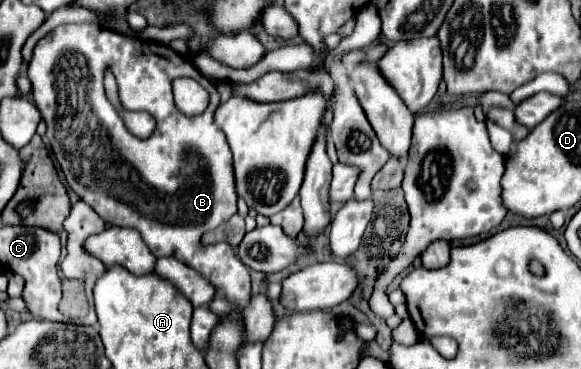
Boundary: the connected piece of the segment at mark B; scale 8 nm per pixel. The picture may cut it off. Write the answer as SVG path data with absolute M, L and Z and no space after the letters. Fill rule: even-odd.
M63 24L45 34L33 50L33 58L29 62L29 80L33 80L33 100L47 124L49 144L71 190L83 202L87 202L105 222L139 230L143 242L151 248L151 252L155 252L157 258L173 256L177 260L183 260L183 264L189 264L191 268L207 276L207 280L217 288L219 294L237 304L247 304L247 298L251 296L249 268L235 256L233 248L229 244L199 244L203 232L217 228L237 212L233 156L227 148L223 130L213 120L215 108L219 108L221 104L215 84L207 80L187 56L177 54L165 44L123 36L119 32L111 32L109 28L99 28L93 24ZM107 66L117 78L119 102L123 110L149 112L157 120L157 128L149 136L149 140L133 136L119 112L107 100L103 86L103 74ZM181 76L197 80L211 94L209 108L203 114L185 116L177 110L171 84L175 78Z

